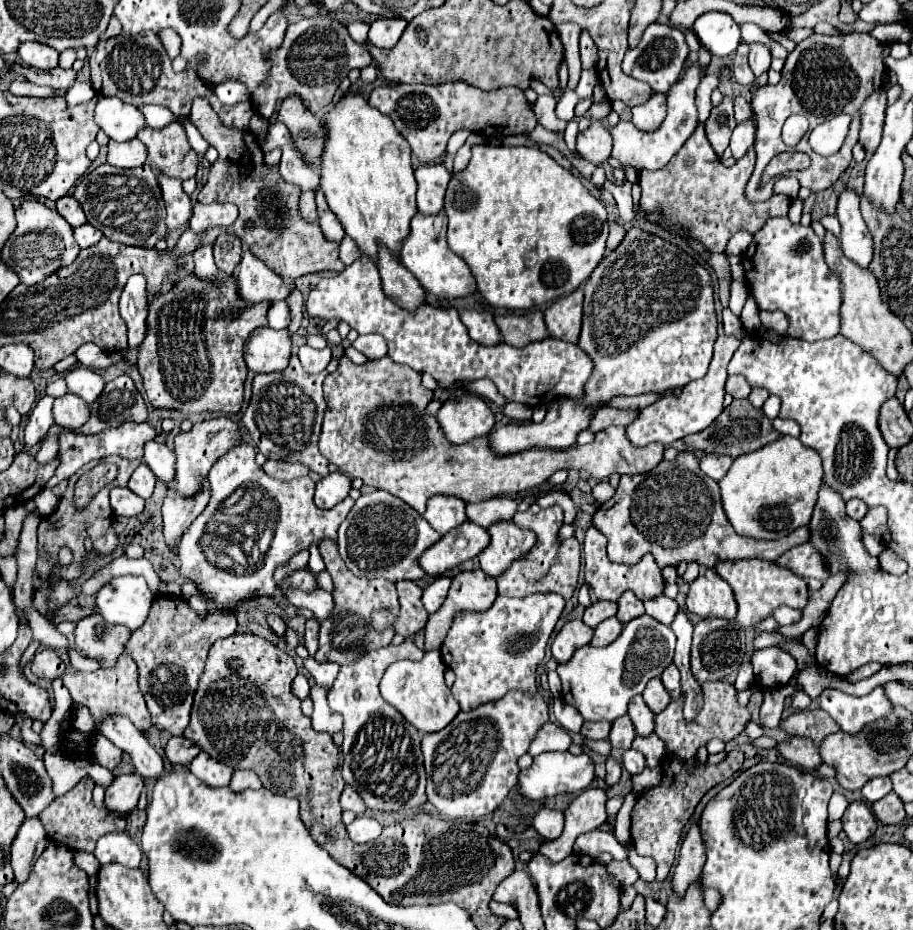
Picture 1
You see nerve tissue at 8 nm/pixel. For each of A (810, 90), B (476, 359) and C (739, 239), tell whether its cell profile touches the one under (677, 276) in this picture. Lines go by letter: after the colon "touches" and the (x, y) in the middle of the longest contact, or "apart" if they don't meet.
A: apart
B: touches (586, 381)
C: apart

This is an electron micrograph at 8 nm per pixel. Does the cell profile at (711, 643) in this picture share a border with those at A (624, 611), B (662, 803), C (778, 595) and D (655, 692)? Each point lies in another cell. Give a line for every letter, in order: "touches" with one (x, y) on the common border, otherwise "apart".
A: apart
B: touches (713, 680)
C: touches (739, 624)
D: apart

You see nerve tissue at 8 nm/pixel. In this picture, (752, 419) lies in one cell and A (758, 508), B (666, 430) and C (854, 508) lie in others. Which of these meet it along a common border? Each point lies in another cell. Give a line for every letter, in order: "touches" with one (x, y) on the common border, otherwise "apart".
A: touches (757, 449)
B: touches (706, 427)
C: apart

